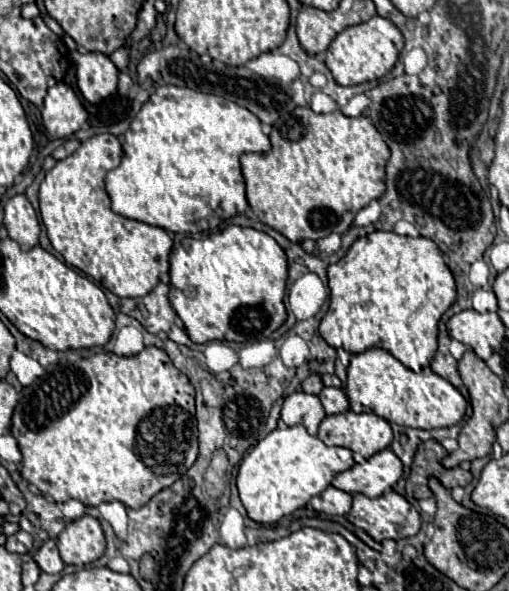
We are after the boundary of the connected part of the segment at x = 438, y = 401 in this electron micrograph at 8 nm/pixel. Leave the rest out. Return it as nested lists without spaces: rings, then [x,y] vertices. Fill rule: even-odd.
[[[367,349],[351,357],[347,367],[347,397],[355,413],[375,413],[389,423],[417,429],[457,425],[467,409],[465,397],[449,381],[435,373],[417,375],[385,349]]]

